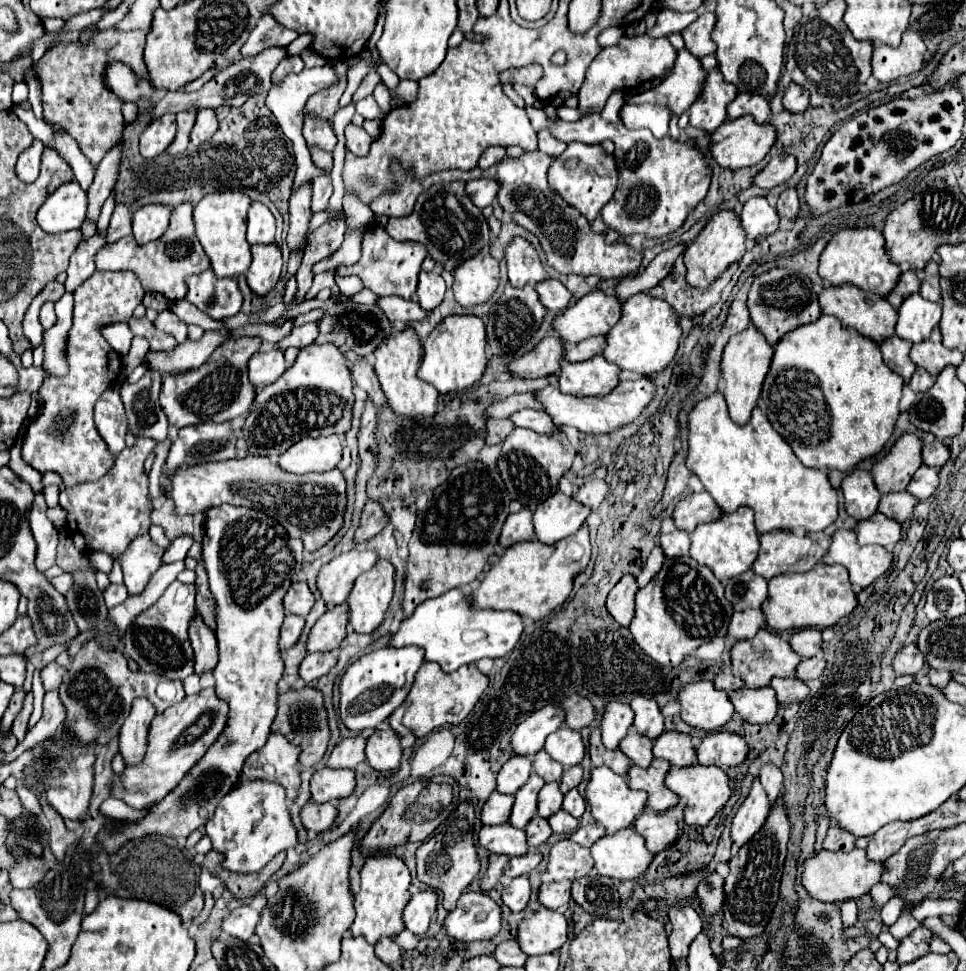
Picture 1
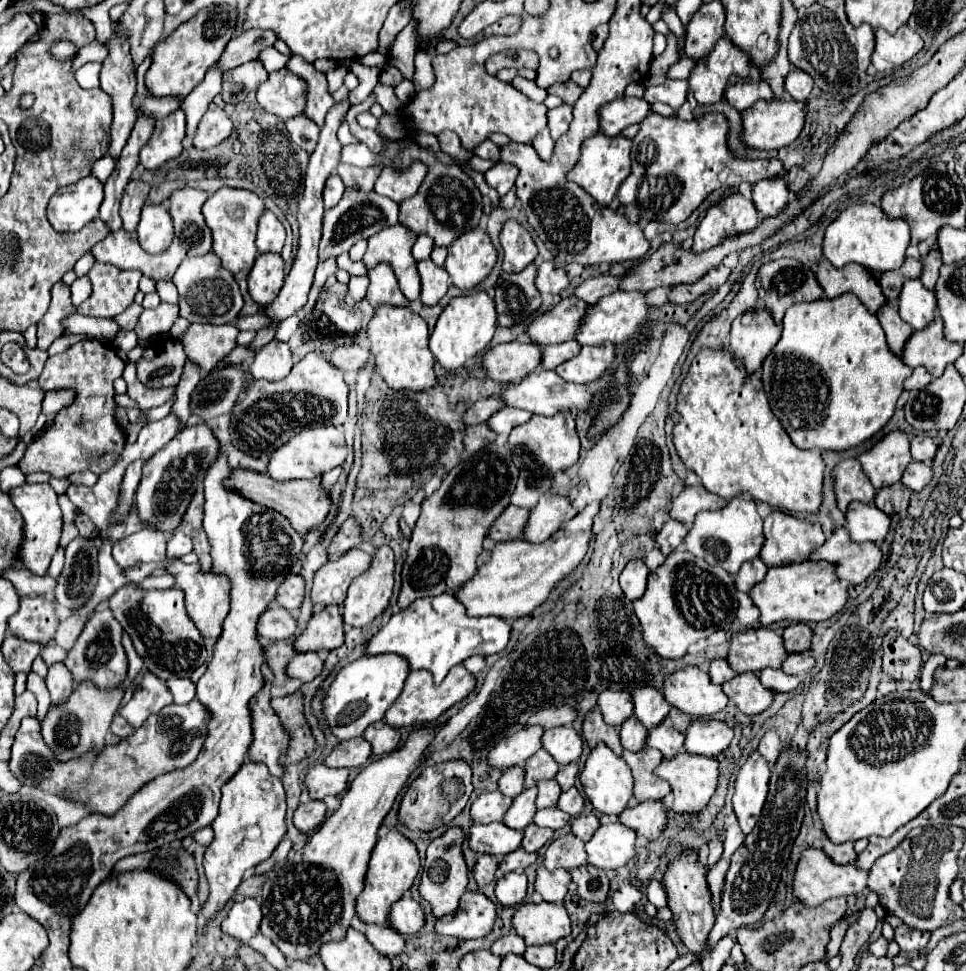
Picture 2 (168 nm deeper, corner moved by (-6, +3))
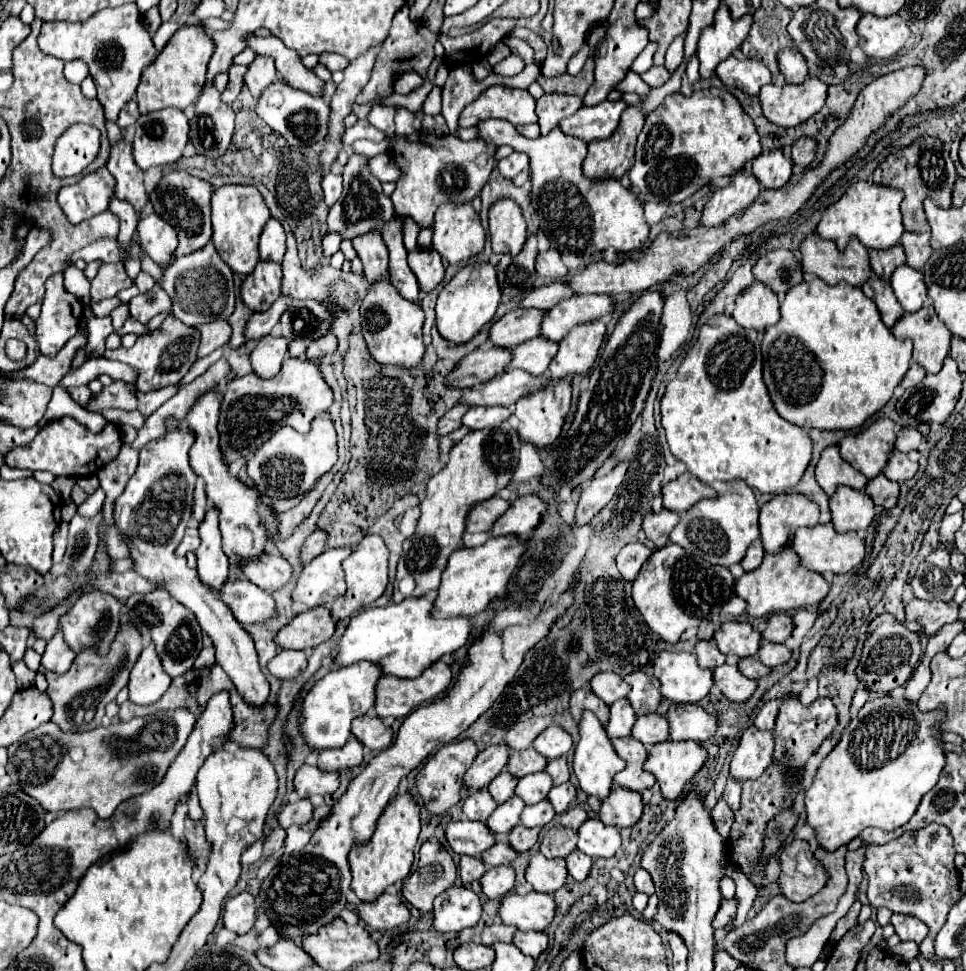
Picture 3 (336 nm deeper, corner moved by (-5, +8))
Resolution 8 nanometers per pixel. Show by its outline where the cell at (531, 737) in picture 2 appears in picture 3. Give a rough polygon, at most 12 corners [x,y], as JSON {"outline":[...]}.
{"outline":[[510,746],[482,750],[464,776],[464,786],[488,786],[508,764]]}

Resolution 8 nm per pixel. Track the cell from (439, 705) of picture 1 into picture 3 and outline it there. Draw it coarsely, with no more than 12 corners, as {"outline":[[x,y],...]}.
{"outline":[[446,662],[418,678],[384,676],[374,710],[404,718],[452,686]]}

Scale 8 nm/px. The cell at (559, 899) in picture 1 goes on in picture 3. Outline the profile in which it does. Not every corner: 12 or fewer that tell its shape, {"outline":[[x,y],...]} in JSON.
{"outline":[[536,852],[526,880],[536,892],[554,894],[566,882],[564,858]]}

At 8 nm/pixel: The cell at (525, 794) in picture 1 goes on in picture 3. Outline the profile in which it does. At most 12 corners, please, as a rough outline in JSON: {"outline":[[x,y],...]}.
{"outline":[[512,796],[486,822],[492,832],[510,832],[520,822],[524,802]]}

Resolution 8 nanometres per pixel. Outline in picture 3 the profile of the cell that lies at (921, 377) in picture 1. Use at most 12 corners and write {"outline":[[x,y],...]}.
{"outline":[[916,362],[910,366],[906,376],[902,378],[902,388],[912,388],[924,376],[924,370]]}

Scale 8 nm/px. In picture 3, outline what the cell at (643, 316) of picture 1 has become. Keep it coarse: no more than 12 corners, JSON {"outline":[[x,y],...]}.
{"outline":[[582,294],[546,312],[542,336],[614,314],[608,294]]}

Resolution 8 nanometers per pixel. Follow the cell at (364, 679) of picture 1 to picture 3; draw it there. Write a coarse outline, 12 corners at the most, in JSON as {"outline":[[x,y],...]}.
{"outline":[[380,664],[328,672],[302,704],[312,750],[348,742],[374,708]]}

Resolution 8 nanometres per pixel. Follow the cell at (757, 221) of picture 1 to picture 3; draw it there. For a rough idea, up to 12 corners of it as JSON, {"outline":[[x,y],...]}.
{"outline":[[782,150],[764,152],[752,174],[766,190],[782,188],[792,176],[792,160]]}

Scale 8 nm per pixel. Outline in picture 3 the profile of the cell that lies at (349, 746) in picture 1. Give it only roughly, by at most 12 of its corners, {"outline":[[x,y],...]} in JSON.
{"outline":[[352,736],[342,748],[318,752],[318,768],[338,772],[362,764],[364,744]]}

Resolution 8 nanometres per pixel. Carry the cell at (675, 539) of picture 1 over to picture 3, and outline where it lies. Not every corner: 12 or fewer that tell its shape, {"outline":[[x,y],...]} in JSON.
{"outline":[[650,512],[642,522],[646,538],[664,548],[680,516]]}

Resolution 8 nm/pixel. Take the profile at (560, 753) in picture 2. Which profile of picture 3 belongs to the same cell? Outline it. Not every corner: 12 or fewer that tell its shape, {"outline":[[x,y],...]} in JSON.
{"outline":[[558,724],[546,728],[534,748],[548,760],[572,750],[572,736]]}

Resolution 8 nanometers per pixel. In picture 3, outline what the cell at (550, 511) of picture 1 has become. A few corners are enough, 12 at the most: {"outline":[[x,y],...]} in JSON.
{"outline":[[520,496],[490,530],[527,539],[548,512],[540,496]]}

